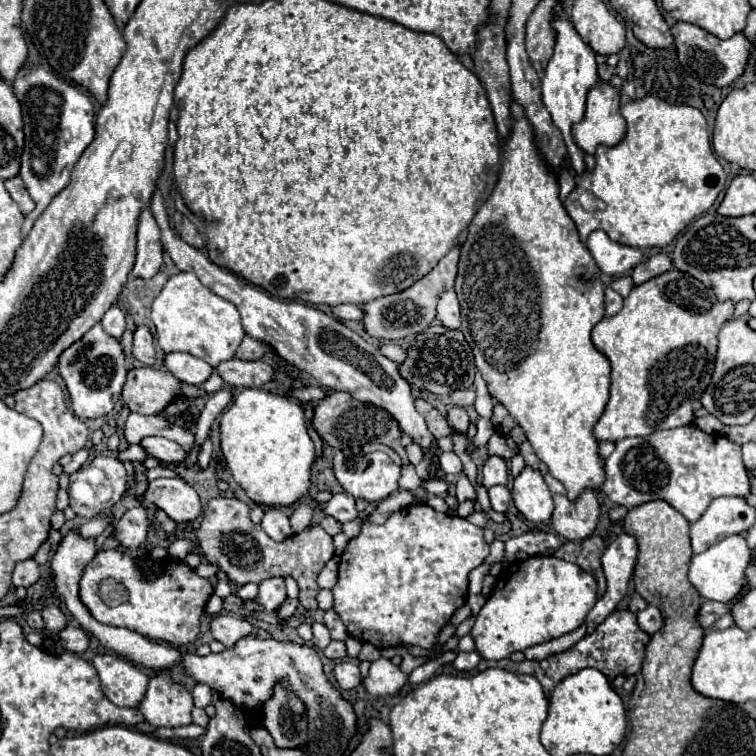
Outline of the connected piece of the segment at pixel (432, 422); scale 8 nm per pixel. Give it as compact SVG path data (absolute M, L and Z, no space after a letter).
M416 400L416 410L424 416L426 424L428 424L428 430L436 436L436 438L444 438L444 436L450 436L450 428L444 420L444 416L440 414L440 410L436 410L432 404L428 404L426 400Z

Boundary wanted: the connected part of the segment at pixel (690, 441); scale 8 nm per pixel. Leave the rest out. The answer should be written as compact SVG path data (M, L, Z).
M694 424L672 428L672 430L658 430L650 436L640 438L624 438L616 444L616 450L604 460L606 480L602 484L602 492L618 506L634 508L650 500L664 500L672 508L676 508L688 522L696 522L708 508L714 498L720 496L746 496L750 494L750 476L746 466L740 458L740 446L728 442L722 434L706 434L698 430Z

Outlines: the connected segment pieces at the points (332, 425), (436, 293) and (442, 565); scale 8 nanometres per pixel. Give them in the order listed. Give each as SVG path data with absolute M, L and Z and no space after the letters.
M332 392L328 394L324 400L320 400L314 406L314 416L312 416L312 424L318 430L318 434L322 436L322 440L334 448L346 450L350 446L354 446L354 442L358 444L386 444L390 446L394 452L400 454L402 460L408 460L404 446L400 444L402 438L402 428L400 424L392 418L392 414L388 414L384 408L354 400L348 392Z
M454 246L440 262L438 266L428 272L424 278L420 278L416 284L412 284L410 288L392 294L392 296L382 296L376 298L368 304L362 304L362 324L366 328L366 332L376 338L376 340L384 340L384 342L398 342L398 340L406 340L406 338L414 338L416 334L424 332L436 318L436 302L440 298L440 294L444 294L444 290L454 288L454 278L456 278L456 270L458 270L458 256L460 256L460 246Z
M410 504L394 514L390 514L390 518L378 526L378 524L372 524L364 518L362 526L360 526L360 534L356 538L352 538L340 558L340 566L338 566L338 582L336 586L332 588L334 592L334 612L342 618L342 622L346 624L346 630L352 638L360 640L360 642L368 642L368 644L374 644L378 650L382 648L390 648L390 646L422 646L422 648L432 648L434 642L436 642L436 636L440 632L440 628L452 618L452 614L464 604L466 600L466 592L468 592L468 574L480 566L486 556L490 552L490 546L484 542L484 532L482 528L470 524L466 518L460 518L460 516L454 516L454 514L442 514L442 512L436 512L434 508L430 508L428 504Z

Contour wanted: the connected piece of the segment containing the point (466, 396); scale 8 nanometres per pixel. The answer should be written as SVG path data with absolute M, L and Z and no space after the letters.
M456 390L450 394L450 400L456 406L472 406L476 400L476 392L474 390Z

